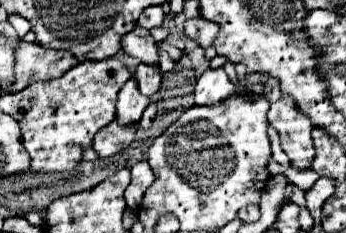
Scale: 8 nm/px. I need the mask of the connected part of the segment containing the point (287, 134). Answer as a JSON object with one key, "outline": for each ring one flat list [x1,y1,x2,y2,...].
{"outline":[[282,94,268,110,270,126,280,134,282,150,288,154,290,162,296,168,310,168,314,156,312,144,312,122,300,108,290,100,290,96]]}

